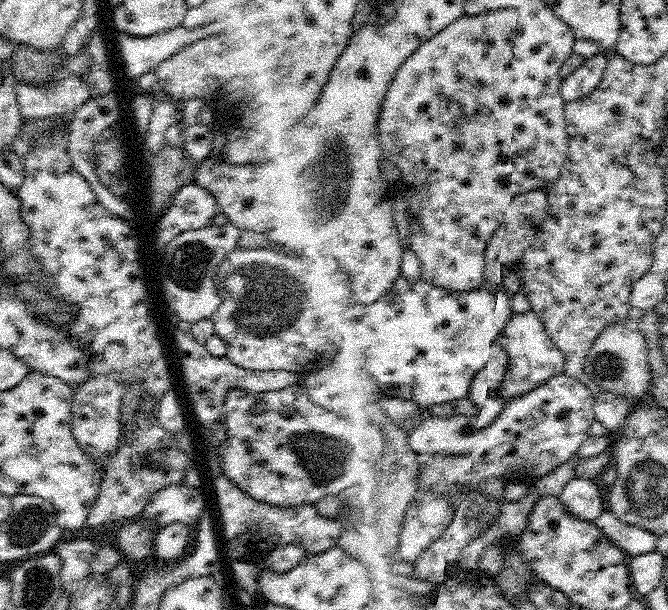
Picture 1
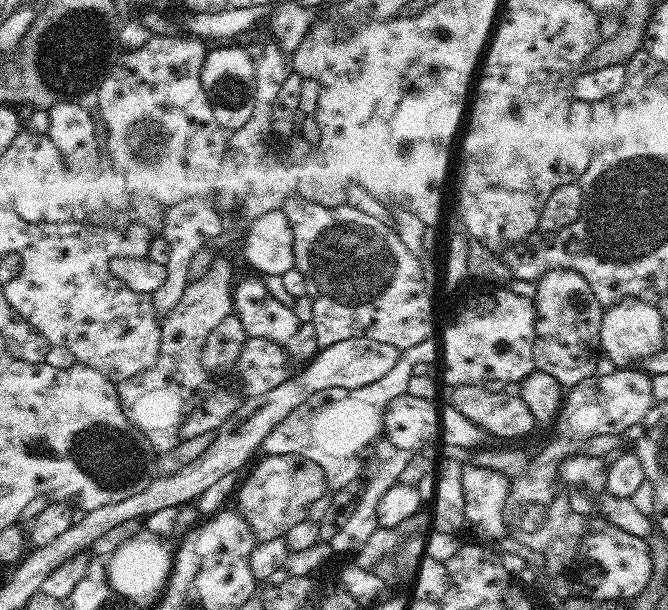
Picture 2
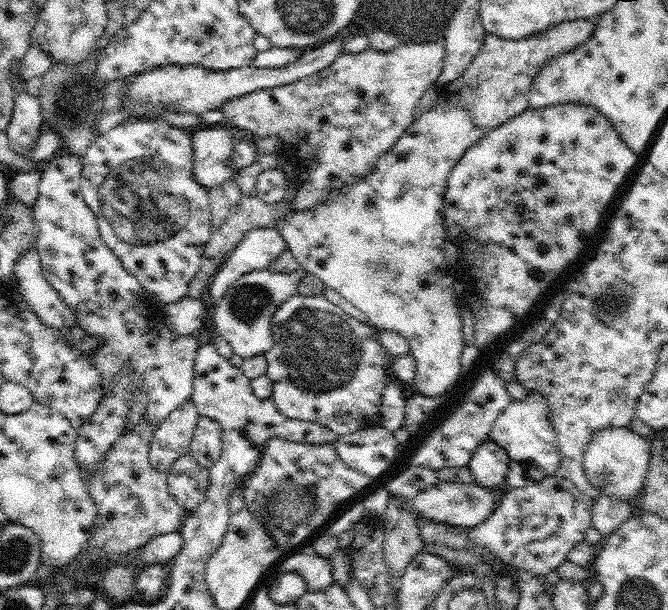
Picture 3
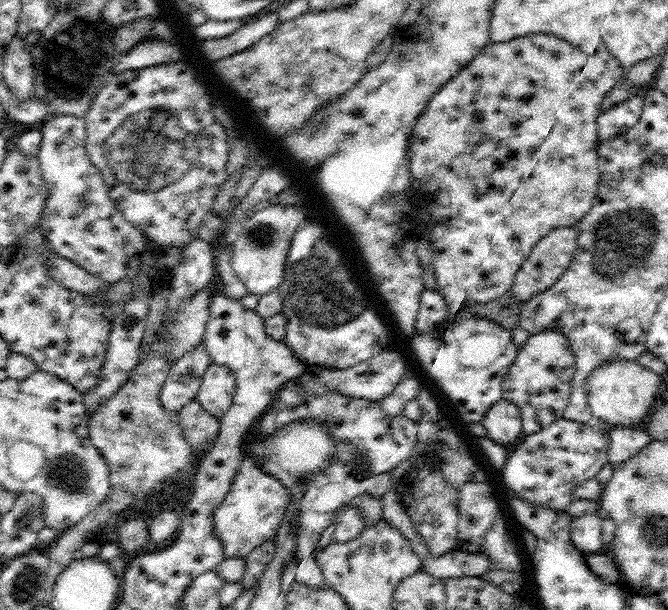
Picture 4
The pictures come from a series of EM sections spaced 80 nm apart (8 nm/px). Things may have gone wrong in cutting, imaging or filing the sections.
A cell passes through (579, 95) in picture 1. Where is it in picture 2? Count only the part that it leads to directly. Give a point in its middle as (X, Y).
(598, 84)

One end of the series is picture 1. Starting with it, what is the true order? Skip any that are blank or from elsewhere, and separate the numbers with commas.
1, 3, 4, 2

